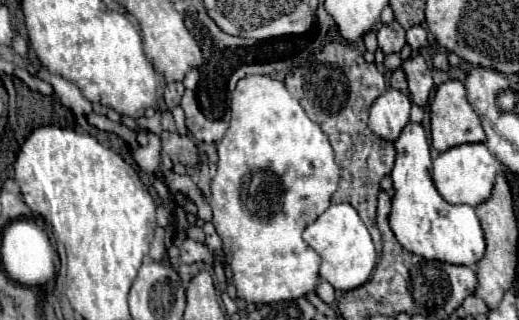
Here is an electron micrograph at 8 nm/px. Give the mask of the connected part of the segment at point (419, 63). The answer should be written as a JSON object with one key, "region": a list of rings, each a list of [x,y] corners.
{"region":[[[412,56],[402,62],[400,66],[406,74],[408,88],[412,94],[412,102],[418,106],[424,106],[430,98],[430,90],[434,86],[434,80],[430,76],[430,70],[426,66],[426,60],[422,56]]]}

